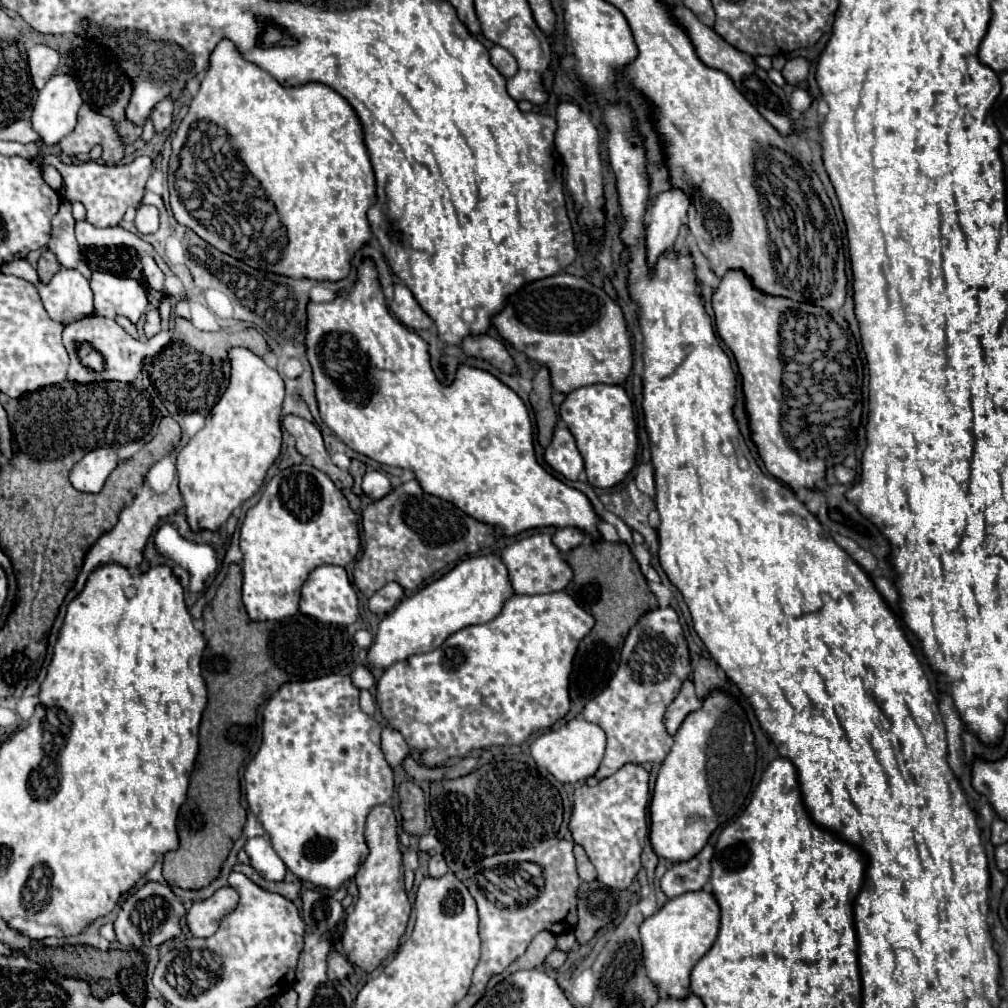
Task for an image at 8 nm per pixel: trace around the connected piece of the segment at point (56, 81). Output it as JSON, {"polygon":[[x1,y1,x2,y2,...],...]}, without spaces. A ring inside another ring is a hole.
{"polygon":[[54,75,46,87,38,93,30,123,40,135,42,145,54,147,76,125,76,113,82,105,82,97,76,81,70,75]]}

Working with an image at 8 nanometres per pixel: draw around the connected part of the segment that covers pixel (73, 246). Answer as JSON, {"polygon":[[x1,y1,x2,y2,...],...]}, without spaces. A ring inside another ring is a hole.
{"polygon":[[62,201,60,211,52,219,50,249,62,267,76,267,80,261,80,245,74,237,74,217,68,201]]}

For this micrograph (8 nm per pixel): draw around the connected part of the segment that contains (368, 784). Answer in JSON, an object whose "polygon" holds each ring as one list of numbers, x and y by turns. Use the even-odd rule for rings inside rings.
{"polygon":[[326,675,320,679,312,679,312,681,302,681,302,683,286,683,282,685,266,703,264,707,264,727,262,727,262,745,258,749,258,753,254,755,254,759,248,763,246,771,244,771,244,779,246,779,246,799,250,805,250,811,256,815,256,819,260,821,260,825,266,829,266,833,270,835,272,847,278,853,278,857,284,861,284,865,300,879,300,881,308,881,316,887,324,887,324,889,338,889,344,881,352,879,358,871,358,867,364,863,366,855,368,855,368,847,364,841,364,823,366,823,366,815,376,807,386,803,392,793,394,793,394,781,392,781,392,767,388,765,388,761,384,759,384,753,380,749,380,733,382,727,368,717,360,705,358,705,358,689,352,685,350,677,344,675]]}

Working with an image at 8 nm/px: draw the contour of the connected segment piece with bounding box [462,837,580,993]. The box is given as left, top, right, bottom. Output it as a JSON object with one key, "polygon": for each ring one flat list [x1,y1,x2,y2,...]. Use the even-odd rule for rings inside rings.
{"polygon":[[554,837,554,839,540,843,538,847,512,851,510,855,492,855,490,859,482,859,482,863,476,863,476,865,464,869,462,881,468,887,470,895,478,903,480,941,482,941,482,957,474,969,470,993,484,991,490,977,502,973,516,957,520,957,536,933,550,931,552,935,560,935,560,933,572,931,576,927,576,923,578,923,576,893,580,887,580,877,576,871,576,859,574,859,572,847,574,845,570,841]]}

